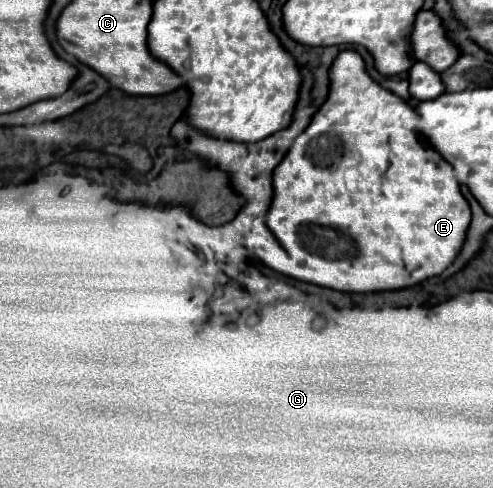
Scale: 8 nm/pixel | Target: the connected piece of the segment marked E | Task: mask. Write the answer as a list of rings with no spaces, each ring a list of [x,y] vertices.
[[[341,52],[329,78],[331,90],[325,104],[275,168],[275,196],[269,212],[273,234],[293,260],[313,270],[317,286],[339,292],[403,290],[439,276],[459,256],[471,224],[471,208],[461,194],[453,166],[419,132],[415,108],[367,74],[359,52]]]

